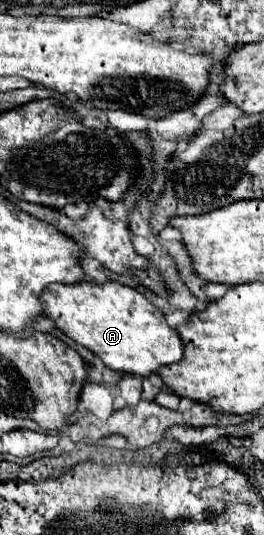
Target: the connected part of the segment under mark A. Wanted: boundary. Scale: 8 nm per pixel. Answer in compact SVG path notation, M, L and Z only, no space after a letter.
M83 281L81 285L53 283L43 293L41 301L47 317L53 319L65 335L91 349L109 369L121 375L149 377L159 373L161 367L183 359L183 341L177 329L169 327L163 311L137 289L117 281Z

